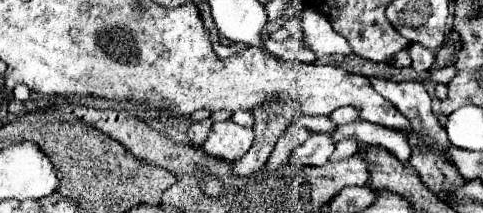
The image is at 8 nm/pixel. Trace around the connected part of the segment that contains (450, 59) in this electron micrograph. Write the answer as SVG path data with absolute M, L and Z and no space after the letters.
M451 30L449 36L447 36L447 44L439 48L439 52L437 52L437 60L435 60L435 64L433 64L431 68L435 70L435 68L443 68L443 66L451 66L451 64L455 64L455 62L457 62L459 48L461 48L461 40L459 40L457 32Z

